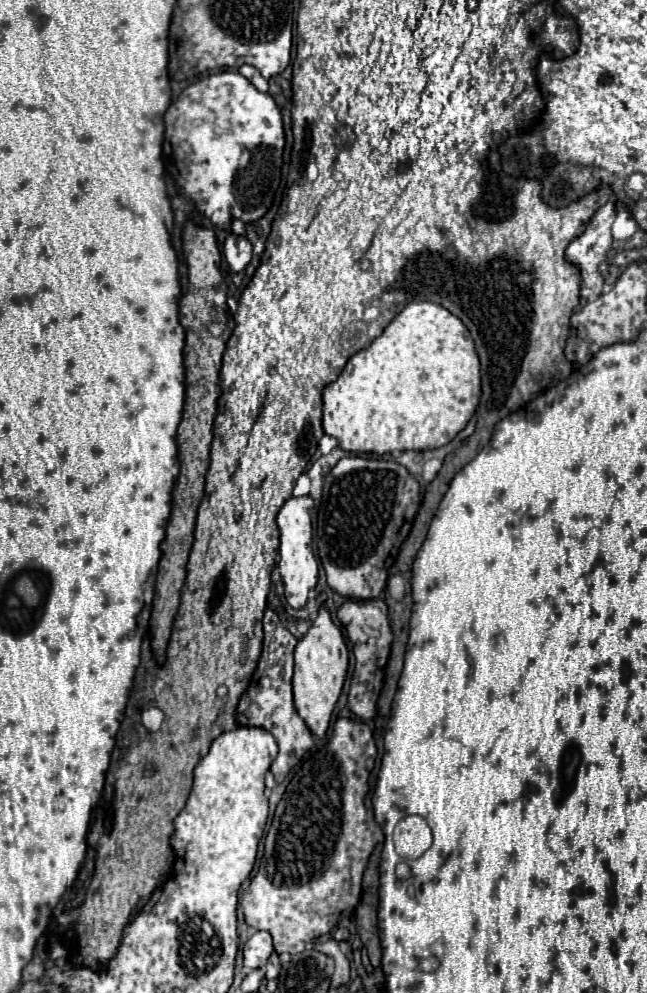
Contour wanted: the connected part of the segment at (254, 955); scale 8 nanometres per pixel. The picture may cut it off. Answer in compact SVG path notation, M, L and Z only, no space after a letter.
M254 932L244 946L244 966L246 968L260 968L266 964L272 948L272 938L268 932Z

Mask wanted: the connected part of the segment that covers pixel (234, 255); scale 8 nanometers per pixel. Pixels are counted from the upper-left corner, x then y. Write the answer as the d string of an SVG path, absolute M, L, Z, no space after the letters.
M230 234L224 242L224 256L226 256L232 272L242 272L252 260L252 246L246 238Z

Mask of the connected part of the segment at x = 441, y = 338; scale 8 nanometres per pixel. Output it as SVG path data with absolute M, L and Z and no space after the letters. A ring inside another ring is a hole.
M410 302L388 326L386 330L370 344L370 348L354 354L346 368L342 370L342 374L338 376L336 382L332 382L330 386L324 388L324 416L322 416L322 424L324 424L324 432L332 438L338 440L340 448L344 452L366 452L366 454L388 454L394 450L432 450L432 448L440 448L444 444L448 444L460 430L464 430L464 426L468 424L468 420L472 418L472 414L478 408L480 402L480 360L474 348L474 340L468 332L468 328L454 316L450 314L446 308L442 308L436 302Z

